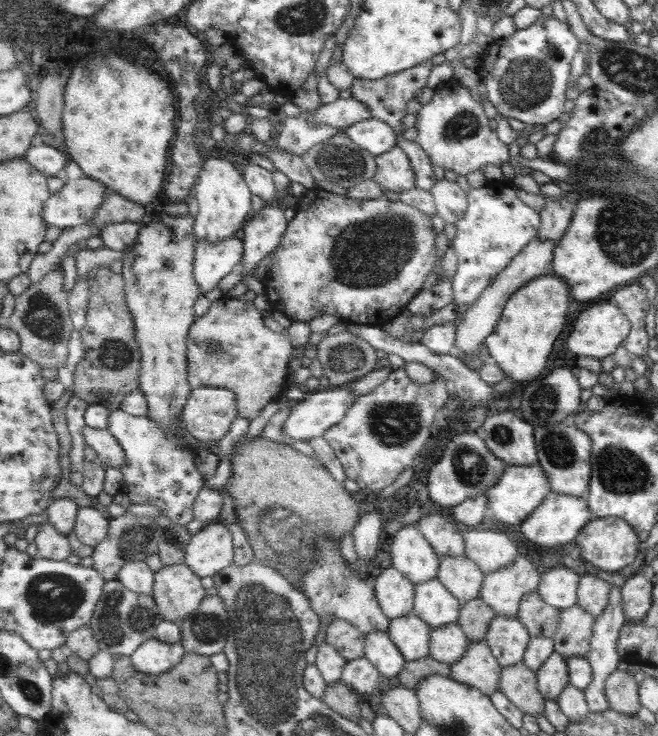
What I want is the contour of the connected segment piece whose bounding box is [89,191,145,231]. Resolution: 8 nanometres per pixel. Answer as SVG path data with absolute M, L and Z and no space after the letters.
M110 191L95 219L89 220L89 223L102 231L107 224L139 223L143 218L145 218L145 208L142 204L133 202L118 192Z

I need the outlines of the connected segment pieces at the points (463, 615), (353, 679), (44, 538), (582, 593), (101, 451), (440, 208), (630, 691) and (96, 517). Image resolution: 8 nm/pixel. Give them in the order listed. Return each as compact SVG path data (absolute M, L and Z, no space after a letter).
M479 597L460 603L459 617L456 623L464 631L469 642L483 641L488 626L495 617L495 611Z
M365 656L348 661L342 681L362 698L377 690L382 672Z
M51 522L42 525L41 531L35 537L35 543L39 552L38 558L65 561L73 554L68 534L57 530Z
M589 574L581 575L576 588L576 604L594 620L606 607L609 589L609 585L601 578Z
M86 425L84 437L87 444L98 452L100 462L105 466L119 469L125 464L126 452L117 437L108 428L101 429Z
M442 179L432 188L437 214L445 222L455 224L461 220L467 206L466 193L455 181Z
M625 666L611 671L604 682L605 700L609 709L636 716L640 707L637 693L638 685Z
M92 507L79 508L74 531L81 542L96 547L109 534L110 519Z

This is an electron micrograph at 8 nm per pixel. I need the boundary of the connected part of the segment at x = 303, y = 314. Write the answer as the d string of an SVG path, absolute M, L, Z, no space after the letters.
M320 188L307 190L295 205L295 216L288 222L287 231L281 240L280 246L276 249L272 259L267 279L264 281L263 289L269 291L274 300L274 308L282 311L290 320L309 322L321 314L332 314L340 316L346 323L359 323L364 325L381 326L387 324L423 291L423 284L427 282L427 276L431 272L435 273L435 262L437 263L437 248L435 248L435 238L437 232L433 228L432 216L423 214L421 210L413 206L404 204L401 201L388 200L386 197L371 200L361 200L349 196L333 194Z

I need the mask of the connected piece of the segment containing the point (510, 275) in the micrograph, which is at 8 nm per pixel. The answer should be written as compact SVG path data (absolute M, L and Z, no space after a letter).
M538 238L529 240L523 250L517 252L516 257L509 262L509 266L496 274L493 282L489 283L489 287L477 298L477 302L465 310L462 319L456 326L454 338L454 346L459 349L459 352L463 356L471 358L473 354L477 354L477 349L484 342L485 337L491 334L491 331L495 328L496 320L499 318L500 312L507 302L507 298L515 290L521 288L525 282L532 280L534 276L545 273L545 266L551 263L551 249L553 249L551 242L543 242L543 240L539 240Z

